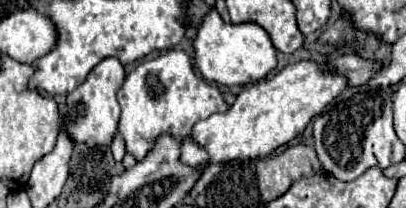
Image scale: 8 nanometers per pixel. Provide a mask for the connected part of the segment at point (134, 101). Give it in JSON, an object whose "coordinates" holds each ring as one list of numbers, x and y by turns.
{"coordinates":[[170,49,152,61,140,63,126,77,120,93,117,93,117,100,122,107,118,131,124,135,126,151,136,159,142,159,150,151,158,135,168,133,182,139,182,163,194,169,208,165,206,151,202,151,202,147,198,147,194,141,186,141,186,137,190,135,196,121,206,119,212,113,226,111,228,105,224,103,222,93,216,85,210,85,208,81,196,77,192,61,184,51]]}

